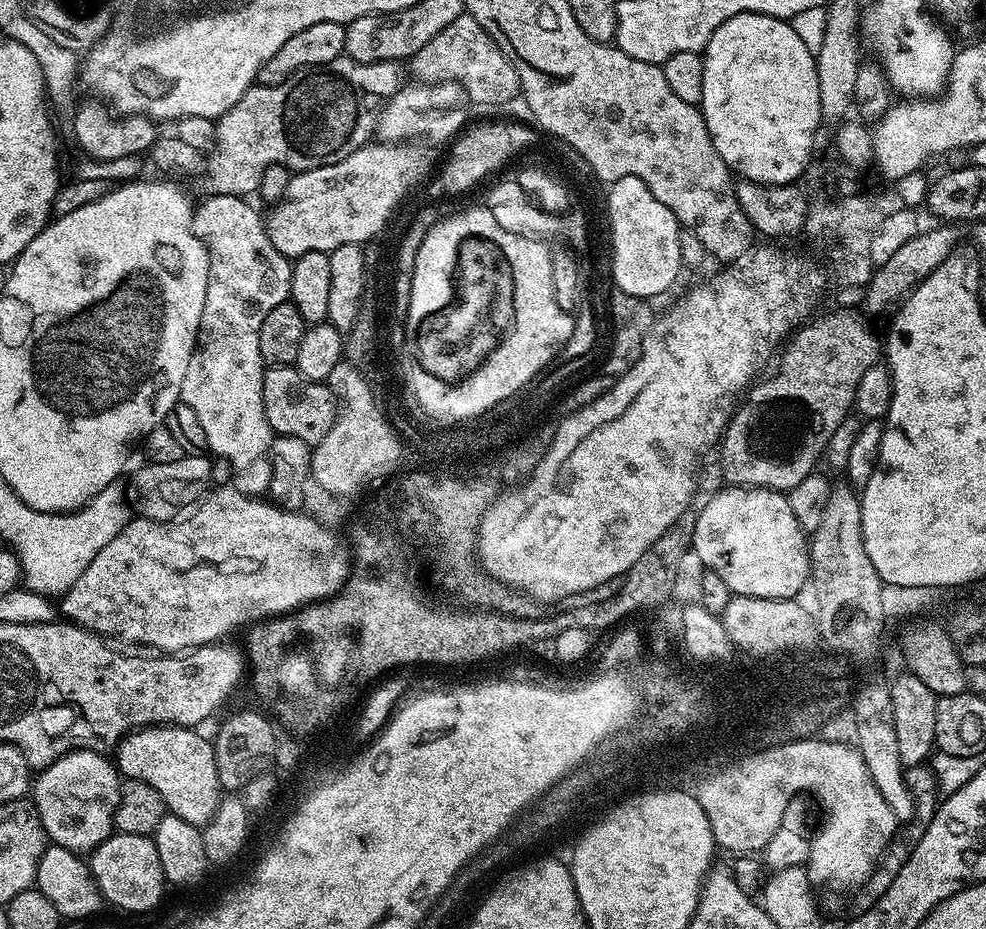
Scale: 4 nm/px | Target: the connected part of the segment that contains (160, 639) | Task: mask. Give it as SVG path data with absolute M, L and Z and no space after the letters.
M214 488L191 511L179 518L171 520L129 519L128 525L121 530L118 538L113 538L107 546L102 546L102 550L98 550L94 554L94 562L90 562L90 566L86 566L86 570L82 570L82 578L78 578L78 582L74 582L74 586L70 586L70 590L64 593L58 604L63 615L65 612L68 615L65 617L71 623L78 624L82 628L87 628L89 632L97 633L105 638L117 636L118 639L129 640L132 644L149 644L152 647L149 649L159 650L164 654L183 654L191 649L200 648L203 644L215 644L223 641L227 637L224 635L234 631L235 628L242 627L241 629L243 629L245 626L263 622L271 617L282 616L286 612L295 612L296 609L305 605L326 600L330 596L335 596L344 587L344 583L352 571L353 557L350 555L349 545L344 540L340 541L331 527L320 524L307 511L292 511L279 507L267 499L265 499L266 501L251 500L250 497L243 496L236 488Z

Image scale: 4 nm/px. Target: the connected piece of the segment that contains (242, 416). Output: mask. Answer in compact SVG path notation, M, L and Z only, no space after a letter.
M243 196L207 197L195 205L192 213L194 234L206 246L210 262L210 278L206 290L206 306L202 310L200 333L196 339L196 349L192 351L190 366L186 366L186 378L182 378L180 398L190 406L206 433L208 452L213 457L221 456L236 468L248 468L269 455L274 443L274 433L266 418L266 406L262 406L262 378L265 362L262 350L258 350L258 330L262 318L274 310L274 306L289 299L292 264L289 257L283 256L270 242L268 230L262 216L248 205Z

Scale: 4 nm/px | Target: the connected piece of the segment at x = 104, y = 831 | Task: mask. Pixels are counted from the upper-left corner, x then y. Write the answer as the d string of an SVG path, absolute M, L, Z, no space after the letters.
M78 748L39 769L30 788L30 800L32 798L36 817L44 827L45 837L52 844L77 854L88 854L113 835L112 819L120 801L121 787L122 777L105 753Z

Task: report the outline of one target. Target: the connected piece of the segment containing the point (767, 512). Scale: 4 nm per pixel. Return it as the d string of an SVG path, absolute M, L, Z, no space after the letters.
M728 486L717 493L716 496L706 503L705 508L699 512L697 518L697 525L694 527L694 534L692 538L691 551L698 559L704 563L703 567L707 571L718 574L718 578L722 578L722 582L726 582L729 593L738 596L753 596L754 598L774 598L775 600L790 600L799 597L800 591L805 591L806 585L810 580L810 552L806 547L806 533L801 530L797 524L797 519L794 518L790 511L790 502L787 495L782 492L773 492L771 488L738 488L735 486Z

